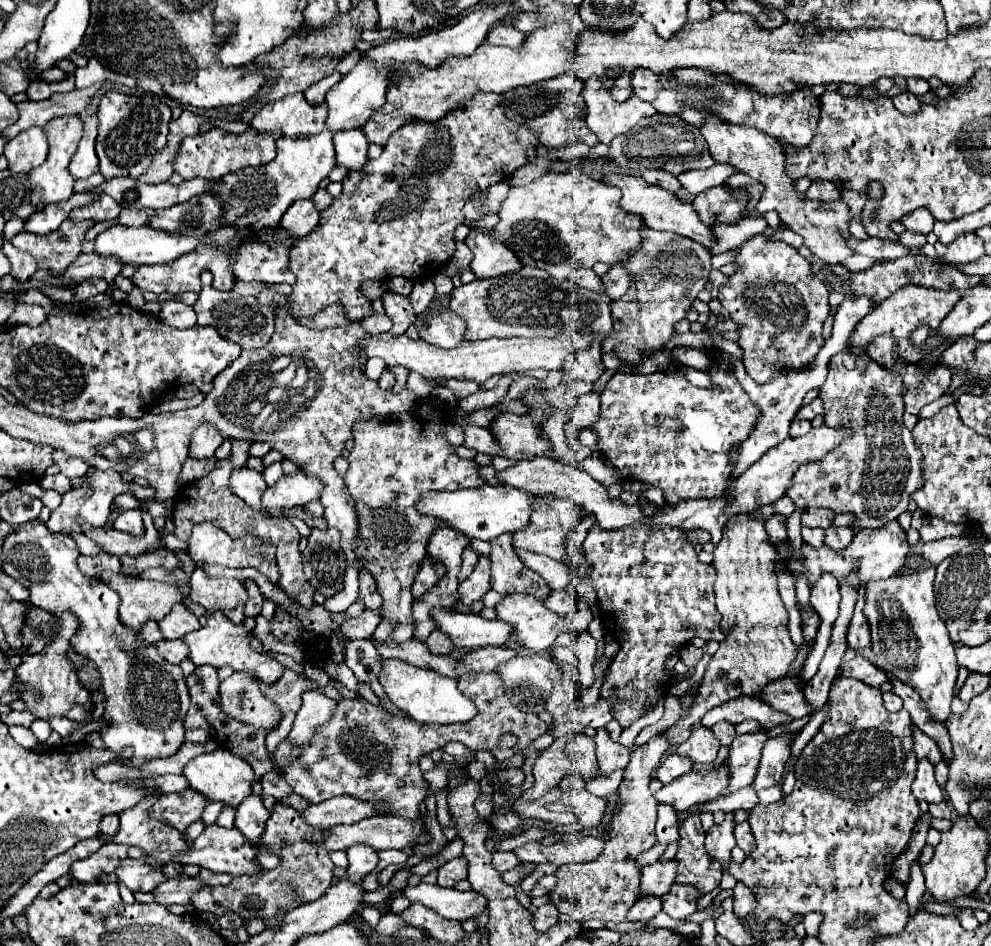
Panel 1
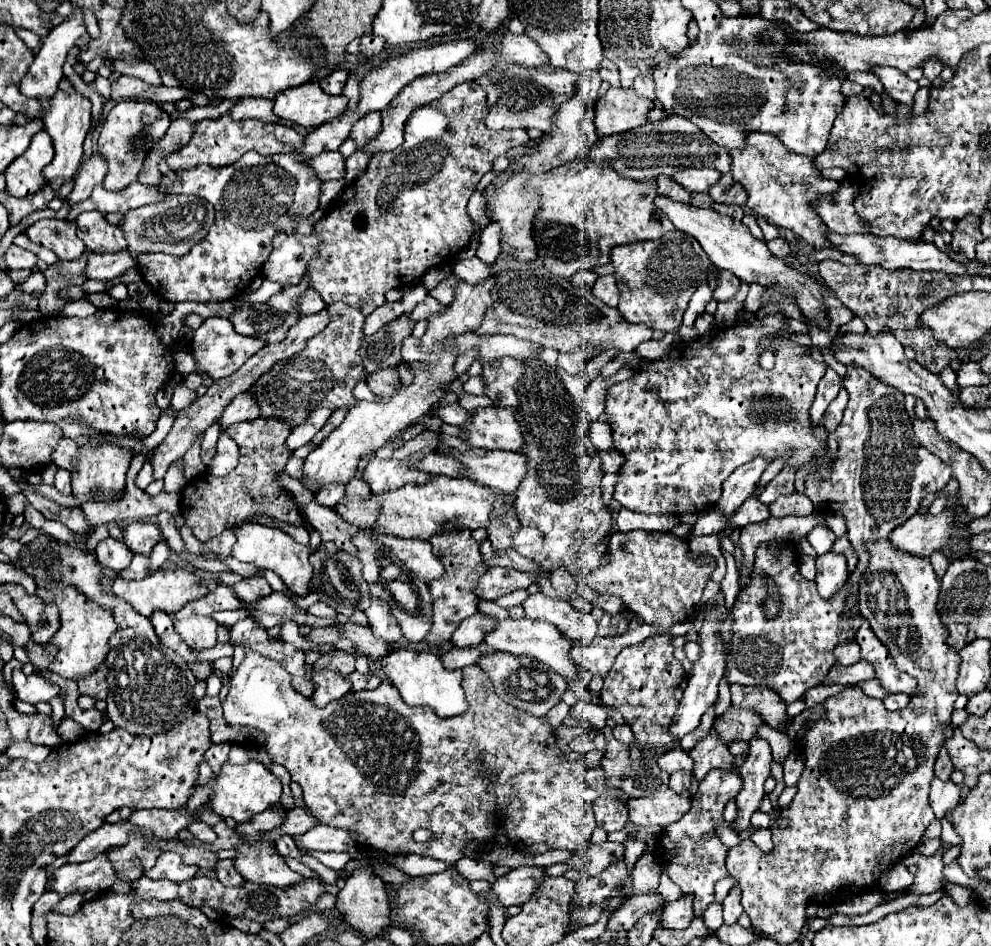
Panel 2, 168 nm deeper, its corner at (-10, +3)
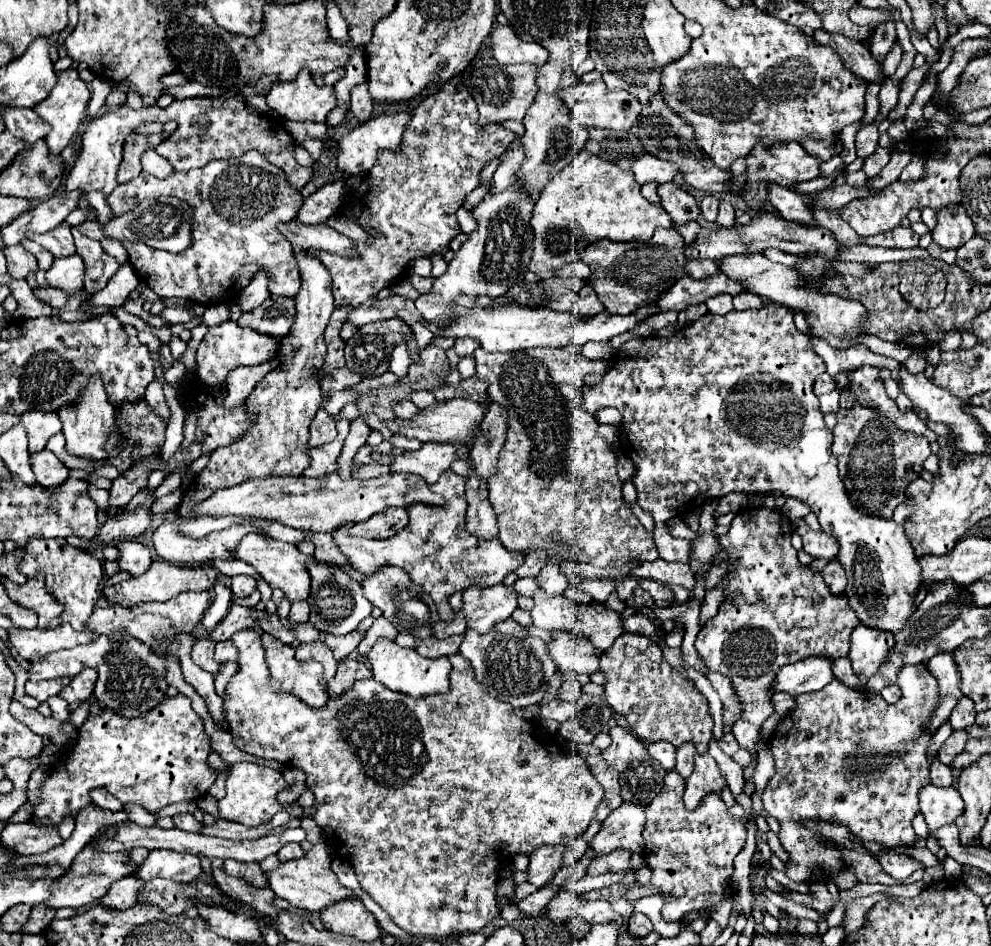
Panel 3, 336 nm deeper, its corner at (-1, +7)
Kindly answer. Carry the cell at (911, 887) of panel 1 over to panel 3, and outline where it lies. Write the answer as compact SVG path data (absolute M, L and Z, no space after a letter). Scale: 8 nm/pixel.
M925 786L919 792L919 804L929 830L939 830L941 826L951 824L959 816L959 812L963 812L963 800L953 786Z

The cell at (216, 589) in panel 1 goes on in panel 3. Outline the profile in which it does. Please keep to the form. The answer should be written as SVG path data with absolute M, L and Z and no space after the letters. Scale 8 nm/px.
M181 592L179 596L167 600L167 602L155 602L155 604L137 604L133 606L135 614L141 612L153 612L169 618L173 622L175 632L193 632L197 630L205 610L209 608L213 596L211 592Z

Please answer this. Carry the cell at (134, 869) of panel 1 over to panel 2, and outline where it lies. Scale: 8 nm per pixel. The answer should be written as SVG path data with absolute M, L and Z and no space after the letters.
M164 852L158 856L154 868L146 870L144 874L148 878L168 878L172 882L184 882L184 880L190 880L194 878L198 872L196 866L186 866L180 858L180 854L176 852Z

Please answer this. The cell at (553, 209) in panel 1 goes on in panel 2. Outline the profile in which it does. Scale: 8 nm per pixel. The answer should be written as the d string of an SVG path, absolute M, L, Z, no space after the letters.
M574 160L544 176L534 176L530 186L540 192L540 212L534 222L534 240L538 246L538 256L544 260L544 268L560 278L572 278L580 270L590 270L610 262L610 250L620 244L660 240L666 232L674 230L674 224L656 208L656 184L636 182L632 178L620 176L610 164L596 164L592 160Z

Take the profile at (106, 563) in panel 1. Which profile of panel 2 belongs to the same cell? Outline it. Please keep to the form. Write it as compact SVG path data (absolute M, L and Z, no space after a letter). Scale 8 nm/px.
M106 538L98 544L96 548L96 560L106 566L106 568L112 568L112 570L124 570L130 560L132 560L132 552L126 550L126 544L120 542L120 540L114 540L114 538Z

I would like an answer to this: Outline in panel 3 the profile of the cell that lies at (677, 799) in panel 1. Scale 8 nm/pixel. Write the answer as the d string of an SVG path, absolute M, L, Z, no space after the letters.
M623 802L601 824L601 830L591 840L595 856L607 854L617 848L643 852L645 840L641 836L645 824L645 806Z

